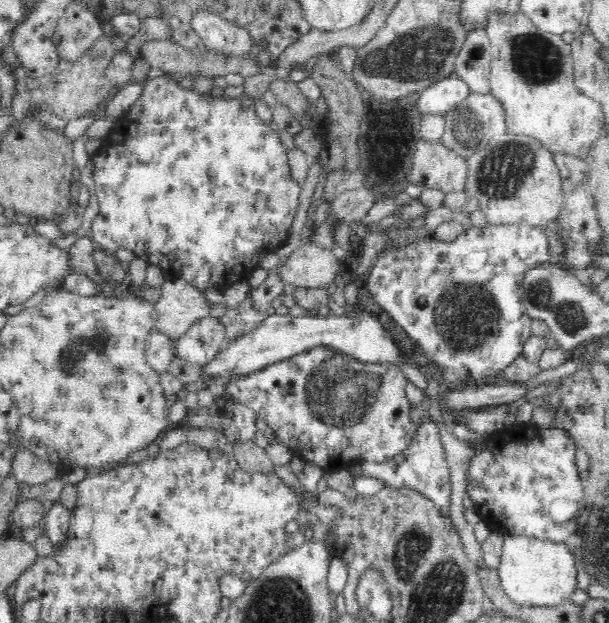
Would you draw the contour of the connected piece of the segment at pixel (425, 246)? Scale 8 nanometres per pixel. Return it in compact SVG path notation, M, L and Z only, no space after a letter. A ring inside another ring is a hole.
M484 222L463 229L447 244L425 234L411 236L401 244L396 238L389 238L368 274L366 290L383 309L383 320L401 326L423 356L435 366L441 384L447 384L449 390L467 387L467 382L495 380L522 356L524 344L531 336L532 318L521 301L524 295L522 282L527 270L536 266L545 268L545 263L554 260L547 228L526 222ZM443 268L447 268L447 278L451 276L451 282L445 282L445 278L439 276L439 270Z

